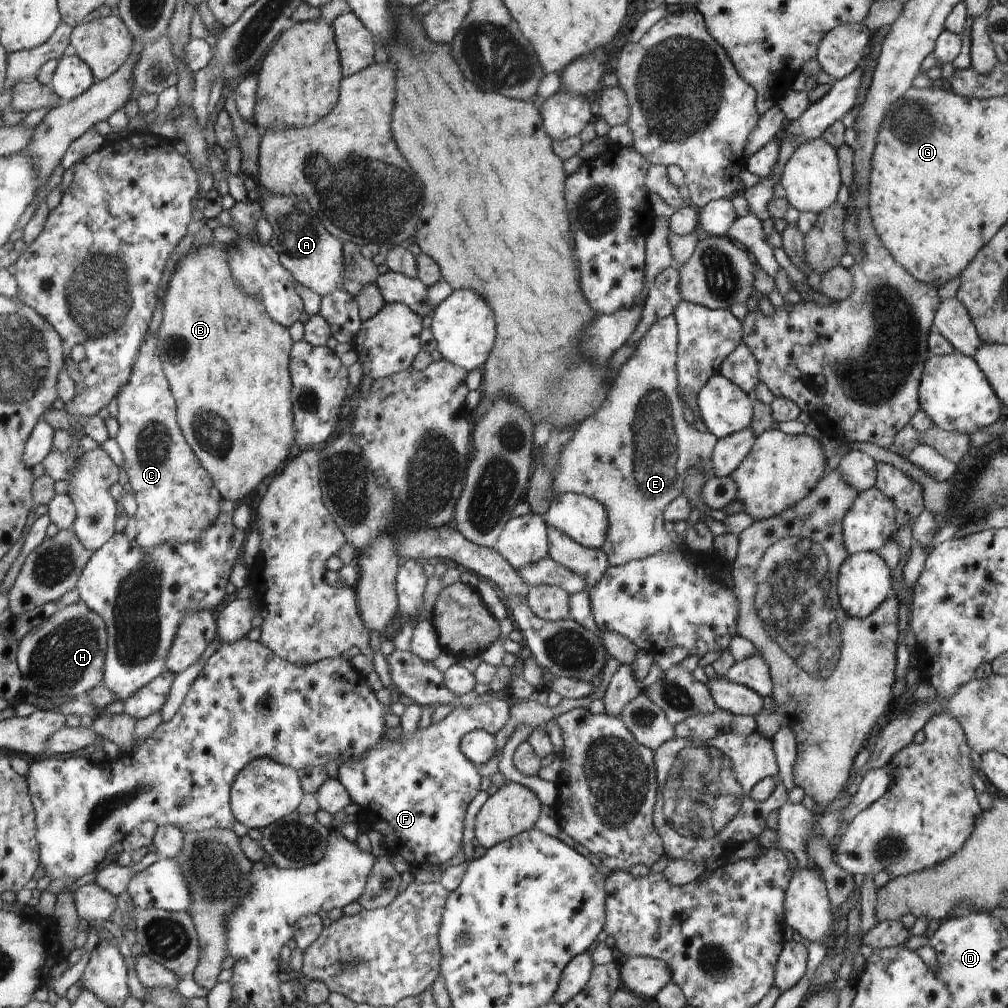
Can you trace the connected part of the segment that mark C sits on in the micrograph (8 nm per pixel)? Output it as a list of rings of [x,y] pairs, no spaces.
[[[159,333],[156,336],[150,336],[150,339],[142,345],[141,355],[134,367],[134,374],[118,398],[119,416],[117,420],[120,429],[115,438],[125,456],[123,468],[129,475],[138,502],[138,510],[129,519],[124,532],[134,544],[138,544],[144,550],[152,550],[162,544],[176,544],[176,542],[186,544],[186,542],[202,540],[202,536],[220,518],[224,497],[212,474],[206,470],[197,452],[193,449],[193,445],[186,440],[178,418],[178,399],[174,396],[174,389],[164,368],[158,338]]]

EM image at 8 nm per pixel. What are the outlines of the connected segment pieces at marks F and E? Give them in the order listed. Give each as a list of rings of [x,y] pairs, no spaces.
[[[494,698],[476,706],[453,708],[444,720],[414,730],[410,736],[401,735],[396,740],[386,736],[386,740],[380,740],[378,746],[370,748],[364,756],[339,765],[337,779],[348,791],[351,802],[358,805],[360,813],[374,812],[381,818],[381,821],[372,824],[372,829],[382,834],[388,856],[400,856],[411,866],[418,867],[424,862],[440,866],[458,854],[464,834],[466,808],[480,792],[480,774],[461,750],[462,736],[473,730],[496,735],[510,722],[510,703],[511,699]]]
[[[674,316],[656,320],[632,350],[632,356],[620,368],[618,388],[614,388],[610,404],[606,404],[598,416],[584,420],[574,432],[572,440],[559,453],[560,462],[554,474],[552,492],[584,494],[605,506],[609,514],[609,532],[601,549],[609,558],[609,566],[620,566],[660,552],[682,552],[680,546],[668,538],[662,512],[674,498],[683,495],[690,468],[700,468],[707,479],[714,478],[712,455],[718,438],[710,431],[700,432],[690,428],[682,416],[676,382],[676,344],[678,328]]]

